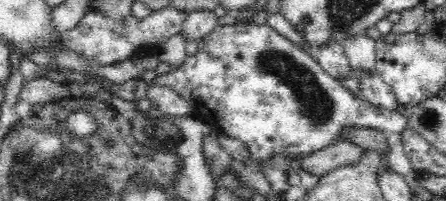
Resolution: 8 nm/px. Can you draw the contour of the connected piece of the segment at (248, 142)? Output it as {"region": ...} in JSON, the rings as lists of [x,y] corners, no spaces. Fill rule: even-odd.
{"region":[[[224,25],[216,27],[212,33],[198,41],[200,49],[196,55],[186,57],[184,65],[174,71],[154,79],[156,85],[168,85],[188,103],[196,103],[196,109],[204,119],[212,119],[212,127],[220,129],[232,139],[244,143],[256,161],[266,161],[274,155],[284,155],[290,159],[304,159],[312,153],[330,147],[340,139],[348,129],[372,129],[386,135],[402,135],[408,129],[408,117],[402,117],[396,111],[372,105],[360,95],[354,95],[340,85],[332,75],[328,75],[318,61],[306,55],[298,45],[290,43],[286,37],[278,35],[268,25]]]}

